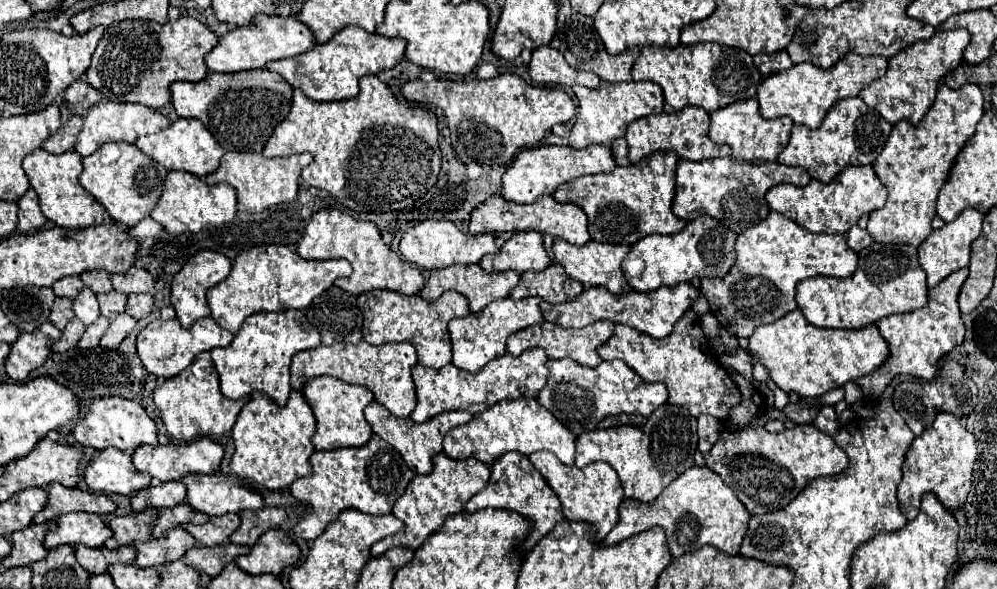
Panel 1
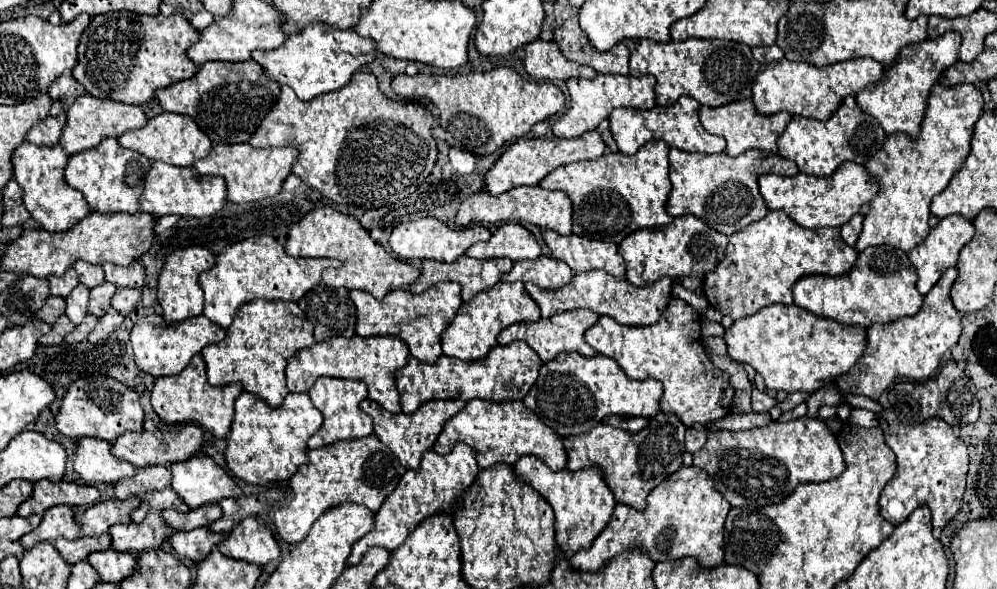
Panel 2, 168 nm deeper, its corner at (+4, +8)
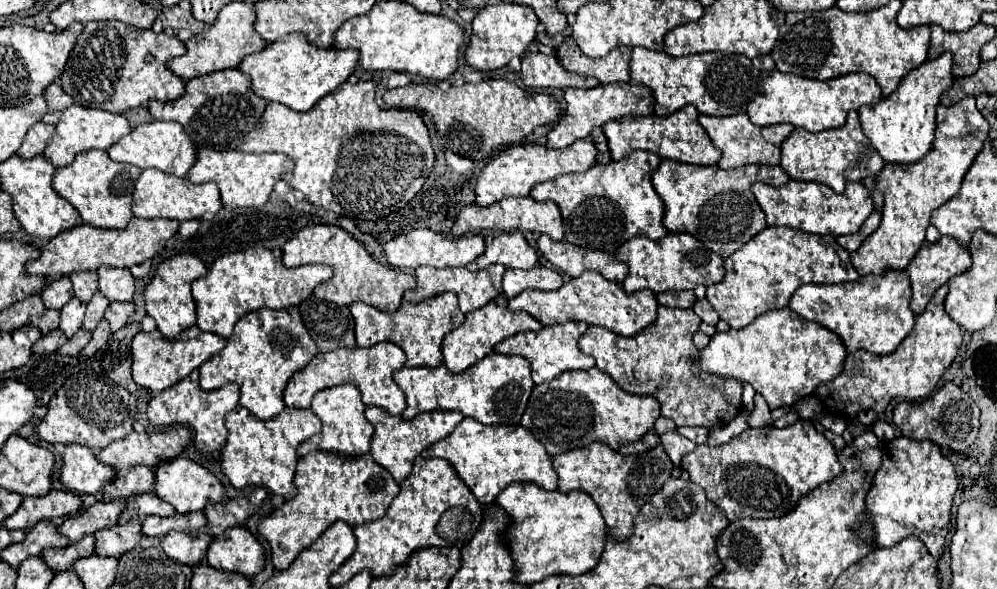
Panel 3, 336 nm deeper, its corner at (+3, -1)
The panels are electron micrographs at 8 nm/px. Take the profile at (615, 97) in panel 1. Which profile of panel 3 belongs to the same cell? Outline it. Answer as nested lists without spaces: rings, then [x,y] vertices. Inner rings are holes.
[[[612,82],[606,86],[596,86],[590,90],[564,90],[564,100],[566,100],[566,112],[558,120],[556,128],[548,132],[548,146],[550,148],[566,148],[572,142],[590,136],[592,128],[602,126],[604,122],[612,118],[622,118],[622,116],[648,116],[654,112],[654,98],[648,86],[634,86],[628,82]]]

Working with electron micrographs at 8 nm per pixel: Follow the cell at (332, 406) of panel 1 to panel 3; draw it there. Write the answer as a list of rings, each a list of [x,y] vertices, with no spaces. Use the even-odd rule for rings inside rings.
[[[344,384],[344,386],[332,386],[328,390],[320,390],[314,396],[312,402],[312,412],[322,420],[322,432],[304,440],[298,448],[298,456],[306,456],[314,450],[320,452],[330,452],[336,456],[346,456],[346,458],[356,458],[368,452],[370,448],[370,438],[374,434],[372,424],[366,420],[364,416],[364,404],[362,404],[362,396],[358,392],[358,388],[354,388],[352,384]]]

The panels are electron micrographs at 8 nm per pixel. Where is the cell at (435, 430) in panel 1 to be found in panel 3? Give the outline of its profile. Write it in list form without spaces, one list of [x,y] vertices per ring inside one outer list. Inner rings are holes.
[[[368,406],[366,418],[374,426],[374,434],[370,440],[372,458],[382,468],[386,468],[392,474],[392,478],[400,484],[412,472],[414,458],[420,456],[420,452],[424,452],[426,448],[430,448],[436,440],[446,438],[464,416],[460,412],[422,412],[420,416],[412,418],[412,420],[404,420],[402,416],[392,416],[390,412],[386,412],[380,406]]]

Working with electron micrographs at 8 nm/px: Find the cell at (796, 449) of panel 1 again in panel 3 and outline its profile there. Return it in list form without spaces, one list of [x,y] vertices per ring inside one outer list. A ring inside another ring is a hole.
[[[798,420],[796,424],[786,426],[786,428],[774,428],[774,426],[748,428],[742,434],[734,436],[728,444],[722,444],[716,448],[700,444],[682,458],[682,468],[690,474],[690,480],[694,484],[704,488],[708,500],[712,500],[728,516],[730,522],[740,520],[740,518],[784,516],[796,508],[802,496],[806,496],[820,484],[834,480],[842,472],[834,446],[824,434],[816,432],[810,420]]]

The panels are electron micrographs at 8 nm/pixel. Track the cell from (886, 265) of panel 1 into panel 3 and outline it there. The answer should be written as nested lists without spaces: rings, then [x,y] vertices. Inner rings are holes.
[[[890,270],[884,276],[864,276],[848,284],[802,286],[788,308],[802,318],[810,318],[840,336],[848,352],[866,350],[874,356],[892,354],[914,326],[910,304],[910,280],[906,272]]]

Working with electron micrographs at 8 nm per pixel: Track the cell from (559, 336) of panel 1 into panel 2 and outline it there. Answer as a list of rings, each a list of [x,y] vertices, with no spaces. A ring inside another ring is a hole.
[[[575,309],[575,311],[569,311],[569,313],[557,313],[553,317],[539,319],[535,323],[513,323],[513,325],[509,325],[507,329],[503,329],[499,333],[497,341],[501,345],[509,345],[511,341],[521,339],[521,341],[529,343],[537,351],[537,355],[541,357],[543,363],[551,361],[561,351],[577,351],[577,353],[581,353],[585,357],[595,357],[597,351],[591,345],[585,343],[583,335],[585,335],[587,329],[591,329],[597,323],[597,319],[599,319],[599,315],[595,311],[591,311],[591,309]]]

